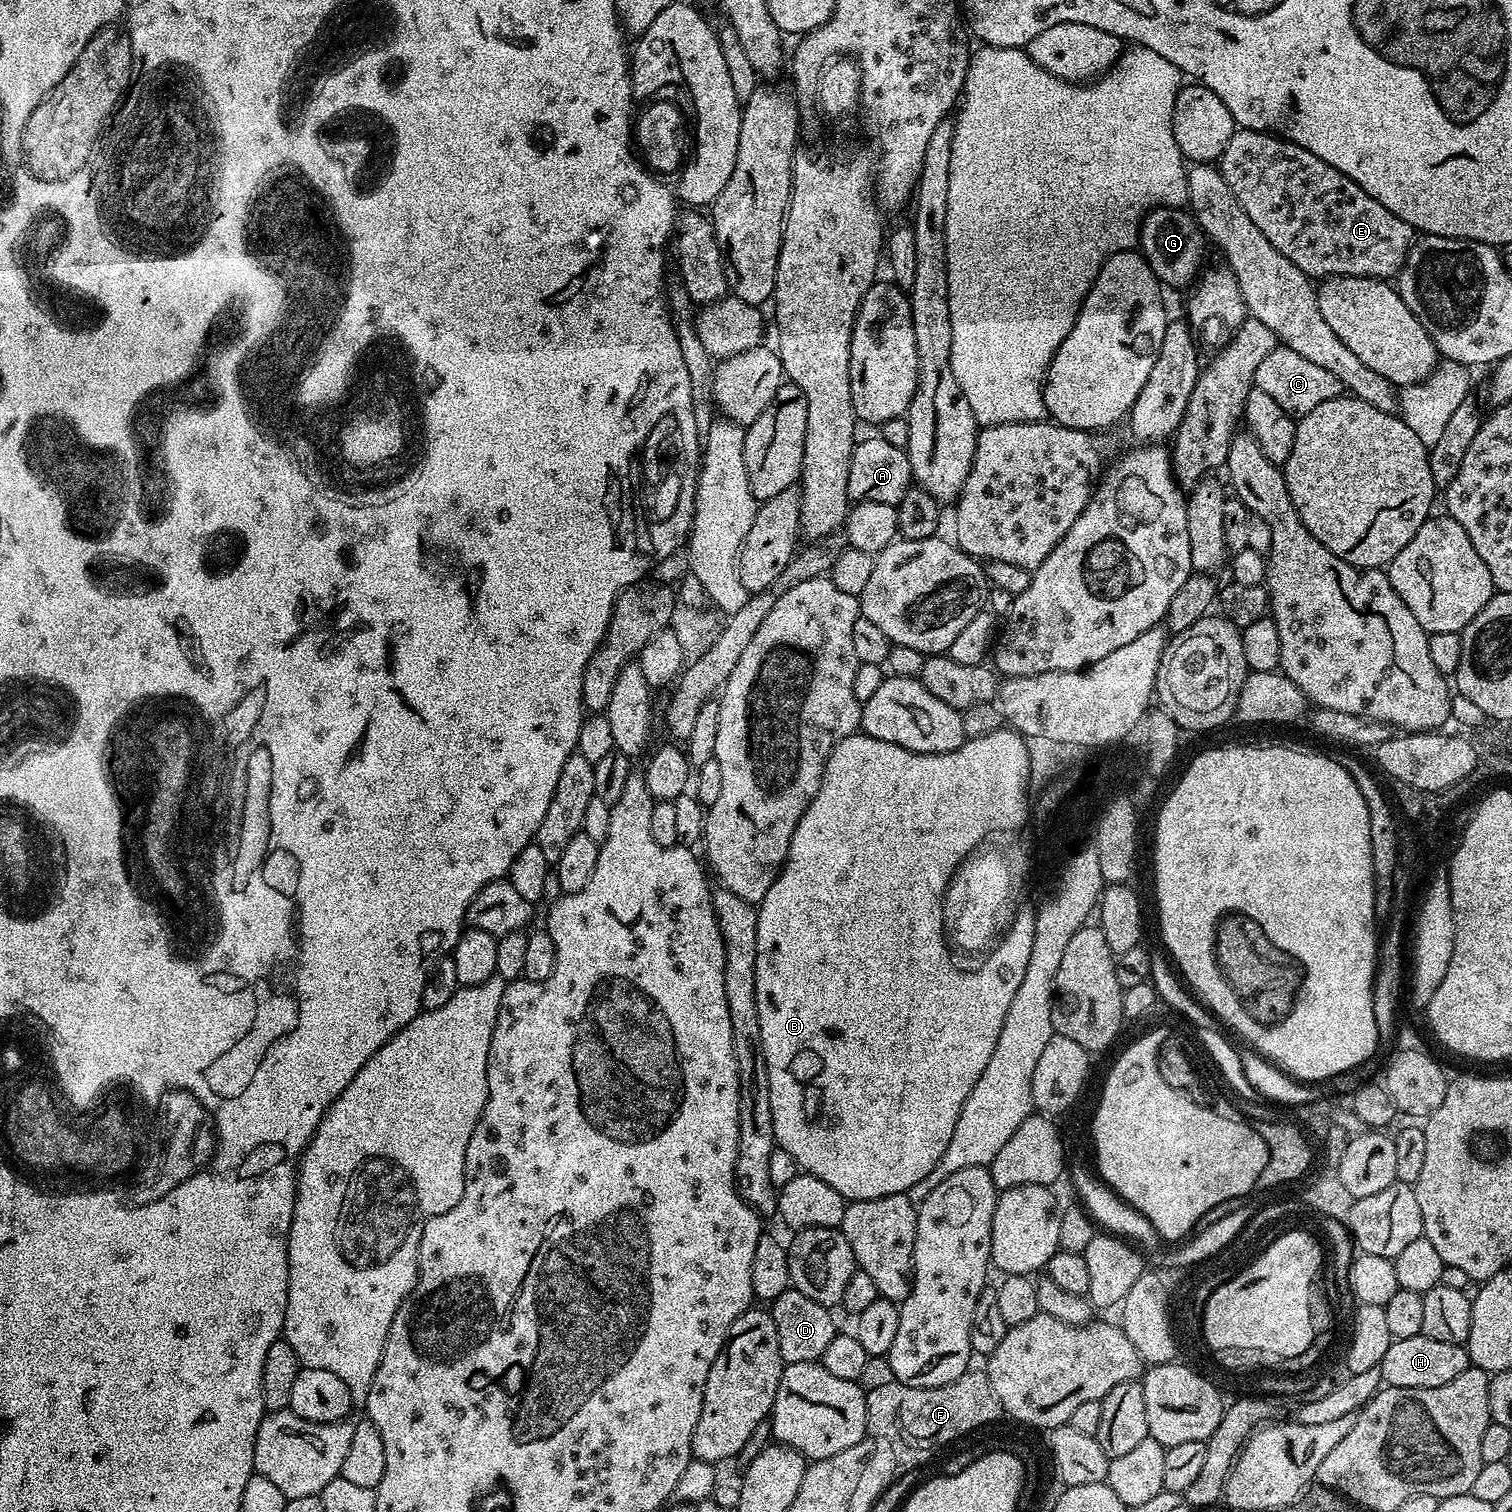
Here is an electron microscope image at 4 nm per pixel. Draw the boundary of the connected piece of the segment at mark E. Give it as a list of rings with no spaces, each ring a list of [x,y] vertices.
[[[1240,128],[1222,150],[1218,167],[1222,178],[1226,178],[1226,186],[1234,190],[1234,198],[1238,206],[1246,210],[1250,222],[1270,238],[1270,246],[1274,246],[1278,254],[1286,254],[1286,258],[1306,275],[1313,278],[1365,276],[1387,281],[1399,276],[1414,239],[1414,229],[1402,222],[1398,214],[1390,214],[1382,202],[1370,198],[1358,182],[1346,178],[1342,170],[1334,170],[1334,166],[1310,154],[1310,150],[1271,132]]]

